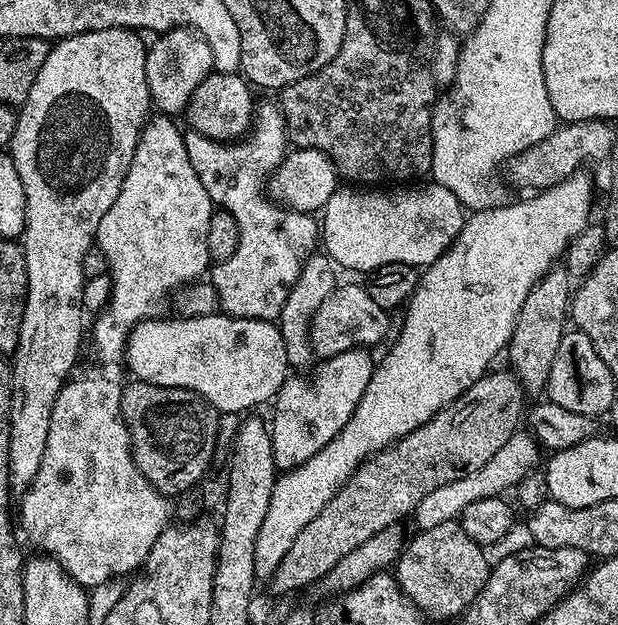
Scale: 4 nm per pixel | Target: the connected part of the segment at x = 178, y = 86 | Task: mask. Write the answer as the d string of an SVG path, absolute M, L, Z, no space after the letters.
M174 27L171 31L163 32L150 44L146 57L146 85L150 85L153 108L169 117L179 116L186 109L188 102L192 100L192 95L198 89L198 85L202 85L204 78L212 74L213 70L212 50L198 32L189 31L187 27Z

